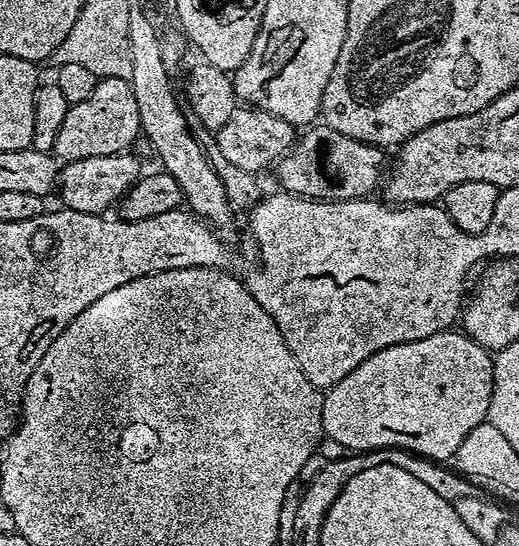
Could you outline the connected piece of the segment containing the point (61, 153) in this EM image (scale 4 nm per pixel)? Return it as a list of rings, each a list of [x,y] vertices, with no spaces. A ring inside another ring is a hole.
[[[101,77],[84,101],[70,106],[54,137],[52,154],[65,163],[83,157],[116,155],[128,152],[140,135],[139,105],[135,105],[135,93],[129,88],[128,78]]]

